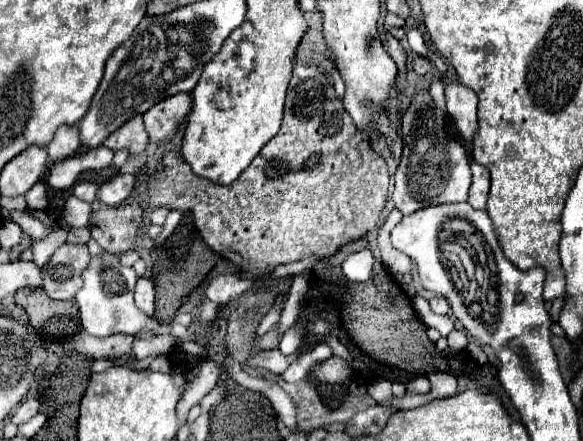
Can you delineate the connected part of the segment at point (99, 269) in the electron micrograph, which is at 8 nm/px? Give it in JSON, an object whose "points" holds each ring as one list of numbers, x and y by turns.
{"points":[[93,256,89,268,83,272,83,288,77,292,75,300,79,304,79,316,81,316,81,328,93,336,111,336,111,334,139,334,141,330,153,330,161,334,161,324,155,318,149,318,141,314,141,310,133,302,135,292,135,272,133,268,127,268,125,278,119,274,119,262,117,256]]}

